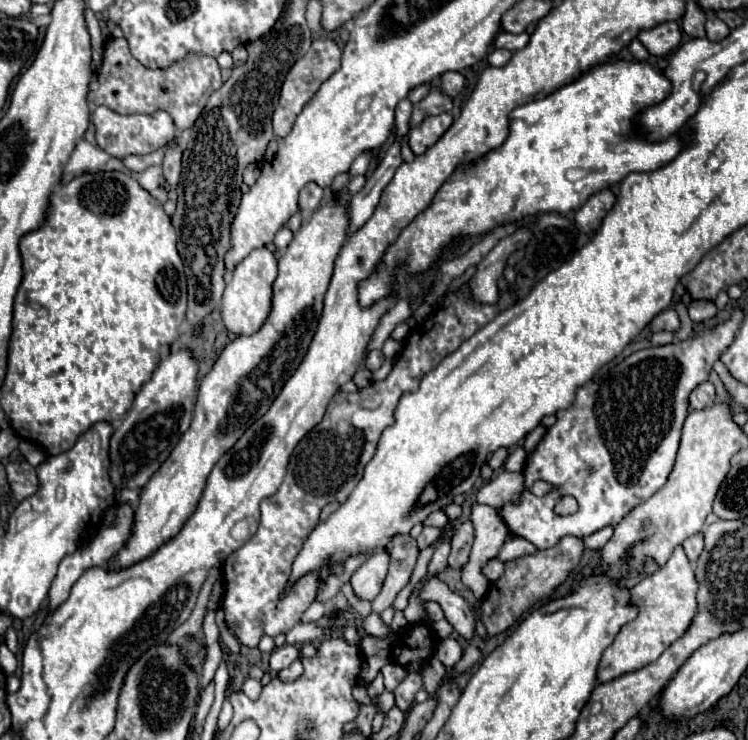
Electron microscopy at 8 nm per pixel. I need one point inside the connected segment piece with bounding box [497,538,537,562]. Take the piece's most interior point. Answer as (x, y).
(514, 548)

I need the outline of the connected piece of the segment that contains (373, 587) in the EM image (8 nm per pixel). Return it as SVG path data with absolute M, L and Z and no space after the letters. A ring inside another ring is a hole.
M381 550L371 554L357 568L357 572L351 578L351 586L359 598L373 600L381 592L381 586L387 576L387 564L389 564L389 554L387 550Z

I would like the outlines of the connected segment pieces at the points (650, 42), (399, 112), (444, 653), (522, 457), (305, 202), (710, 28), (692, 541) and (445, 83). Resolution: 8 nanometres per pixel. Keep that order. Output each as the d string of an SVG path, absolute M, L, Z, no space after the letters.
M663 22L651 30L639 34L639 40L651 56L667 56L681 42L681 28L677 22Z
M401 100L395 110L395 138L397 140L401 140L409 132L411 112L413 112L413 104L409 100Z
M445 638L445 640L441 640L439 642L439 646L437 646L437 650L435 650L435 658L447 668L447 670L451 670L453 668L453 664L457 664L457 660L461 658L461 646L459 646L459 642L455 640L455 638Z
M517 446L511 454L509 454L509 458L507 458L507 462L505 462L505 470L507 472L521 472L523 468L525 468L525 460L527 460L527 454L525 454L525 450L521 448L521 446Z
M307 184L303 190L301 190L301 194L299 194L299 208L301 208L301 212L303 212L303 216L307 218L309 214L313 214L317 208L319 208L319 204L323 202L323 198L325 198L325 190L323 188L319 188L317 184Z
M709 16L707 18L707 24L705 24L705 30L707 30L707 38L709 40L713 40L713 42L717 42L717 40L723 40L725 36L729 36L729 26L723 22L723 20L719 20L719 18L715 18L715 16Z
M697 534L697 536L687 538L687 540L683 542L683 550L685 550L685 554L689 556L689 562L695 566L697 558L699 558L699 554L701 554L701 550L703 550L703 536Z
M447 72L441 76L441 90L449 96L457 96L465 86L465 76L459 72Z

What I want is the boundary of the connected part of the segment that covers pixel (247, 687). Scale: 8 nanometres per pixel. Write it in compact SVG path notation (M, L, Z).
M247 678L241 690L243 690L251 700L257 700L257 698L259 698L259 694L261 694L261 688L263 688L263 686L261 686L261 682L259 682L259 680Z

